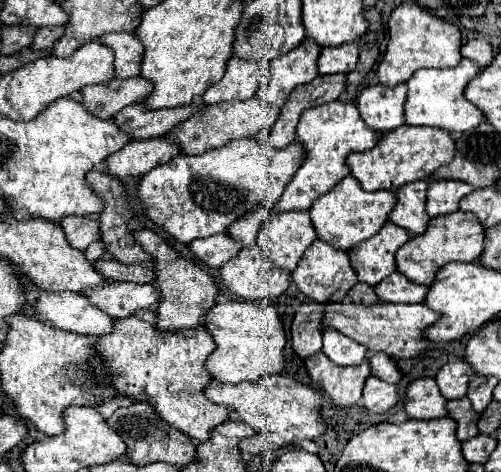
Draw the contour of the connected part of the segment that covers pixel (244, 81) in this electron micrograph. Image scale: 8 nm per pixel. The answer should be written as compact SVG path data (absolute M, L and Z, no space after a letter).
M233 56L227 62L223 78L209 86L203 94L205 104L219 104L229 100L247 100L257 94L263 80L269 78L269 62L247 62Z

